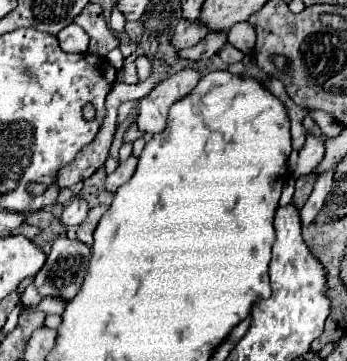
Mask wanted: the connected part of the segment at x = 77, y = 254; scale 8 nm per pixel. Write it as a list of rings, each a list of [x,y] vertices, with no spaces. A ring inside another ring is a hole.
[[[70,238],[54,240],[52,250],[46,258],[46,264],[34,276],[34,282],[24,290],[20,302],[24,306],[36,306],[46,296],[58,296],[58,298],[70,302],[78,294],[78,288],[82,288],[82,280],[86,276],[86,264],[88,264],[88,258],[90,258],[88,252],[90,252],[90,248],[86,244],[82,244],[80,240],[70,240]]]

